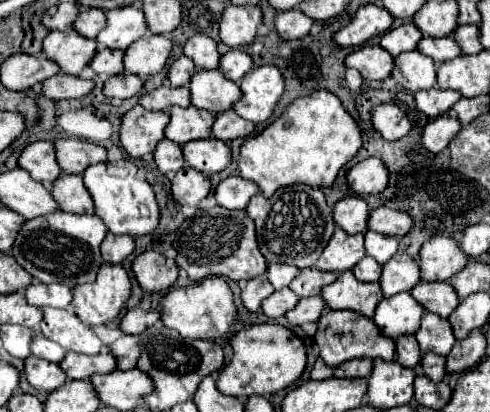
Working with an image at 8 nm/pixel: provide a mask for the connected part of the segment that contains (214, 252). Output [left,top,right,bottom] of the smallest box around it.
[174,206,266,282]

